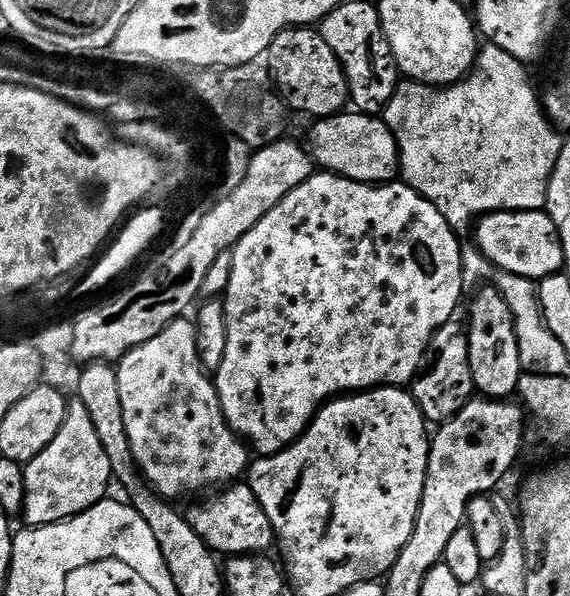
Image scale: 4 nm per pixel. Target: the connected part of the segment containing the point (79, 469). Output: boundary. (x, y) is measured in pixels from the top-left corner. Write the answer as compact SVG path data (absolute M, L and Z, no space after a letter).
M69 402L68 416L58 437L24 467L22 508L25 524L45 527L81 515L96 503L104 502L109 494L108 486L113 483L110 457L106 457L106 449L102 449L102 441L98 441L98 432L94 429L94 421L90 421L90 413L86 413L86 405Z

